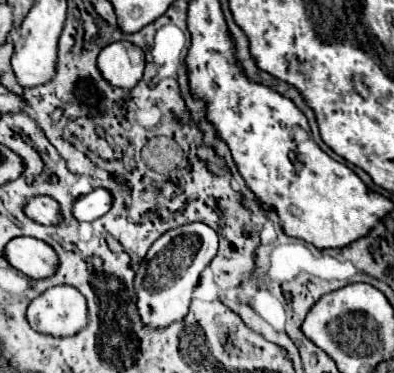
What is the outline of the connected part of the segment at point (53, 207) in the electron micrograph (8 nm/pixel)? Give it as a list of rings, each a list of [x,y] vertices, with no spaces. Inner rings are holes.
[[[35,196],[35,198],[31,198],[29,204],[25,206],[25,214],[29,218],[33,218],[35,222],[49,224],[49,226],[57,226],[63,220],[57,200],[49,198],[49,196]]]

